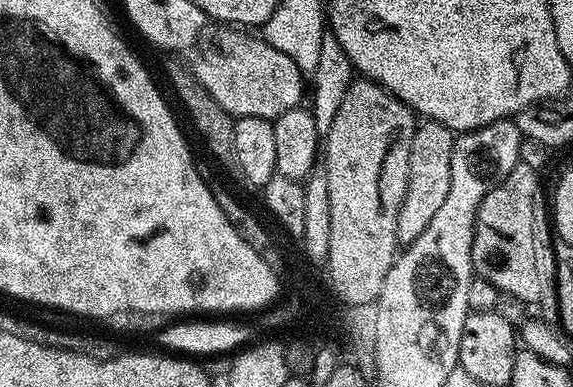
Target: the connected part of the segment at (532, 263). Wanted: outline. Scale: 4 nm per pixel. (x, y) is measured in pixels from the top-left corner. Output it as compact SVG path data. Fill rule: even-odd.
M519 163L511 171L511 175L507 175L507 179L499 183L499 187L492 189L487 199L479 203L471 247L474 274L480 280L491 283L491 287L495 287L498 293L515 295L515 299L525 302L529 307L539 304L547 292L552 292L557 276L557 263L553 256L551 240L551 221L547 216L547 193L546 190L545 193L541 190L541 181L537 177L540 177L538 170Z

